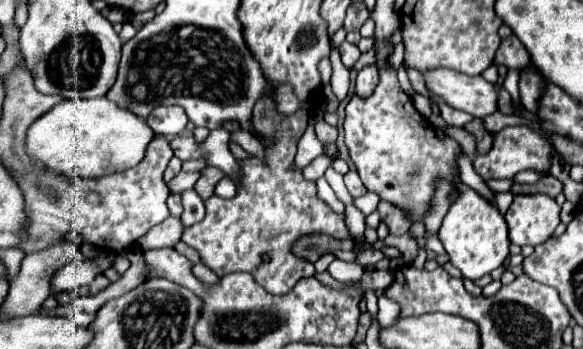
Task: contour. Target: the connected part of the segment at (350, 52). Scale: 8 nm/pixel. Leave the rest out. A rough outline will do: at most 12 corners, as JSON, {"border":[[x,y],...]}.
{"border":[[343,42],[339,52],[347,68],[361,56],[359,48]]}

